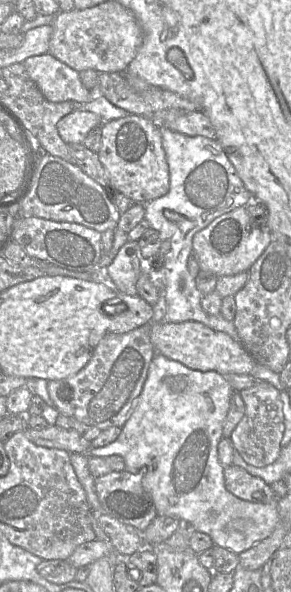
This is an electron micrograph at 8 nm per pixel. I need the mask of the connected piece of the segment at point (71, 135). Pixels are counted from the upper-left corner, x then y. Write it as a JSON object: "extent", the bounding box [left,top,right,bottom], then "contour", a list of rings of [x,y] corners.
{"extent":[57,109,102,144],"contour":[[[78,109],[60,119],[57,130],[62,140],[69,144],[83,144],[91,130],[101,127],[102,118],[90,111]]]}

